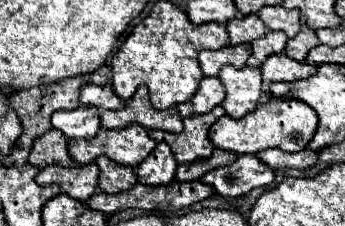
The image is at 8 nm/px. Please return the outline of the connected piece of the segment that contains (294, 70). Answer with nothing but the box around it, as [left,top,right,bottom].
[260,54,318,84]

